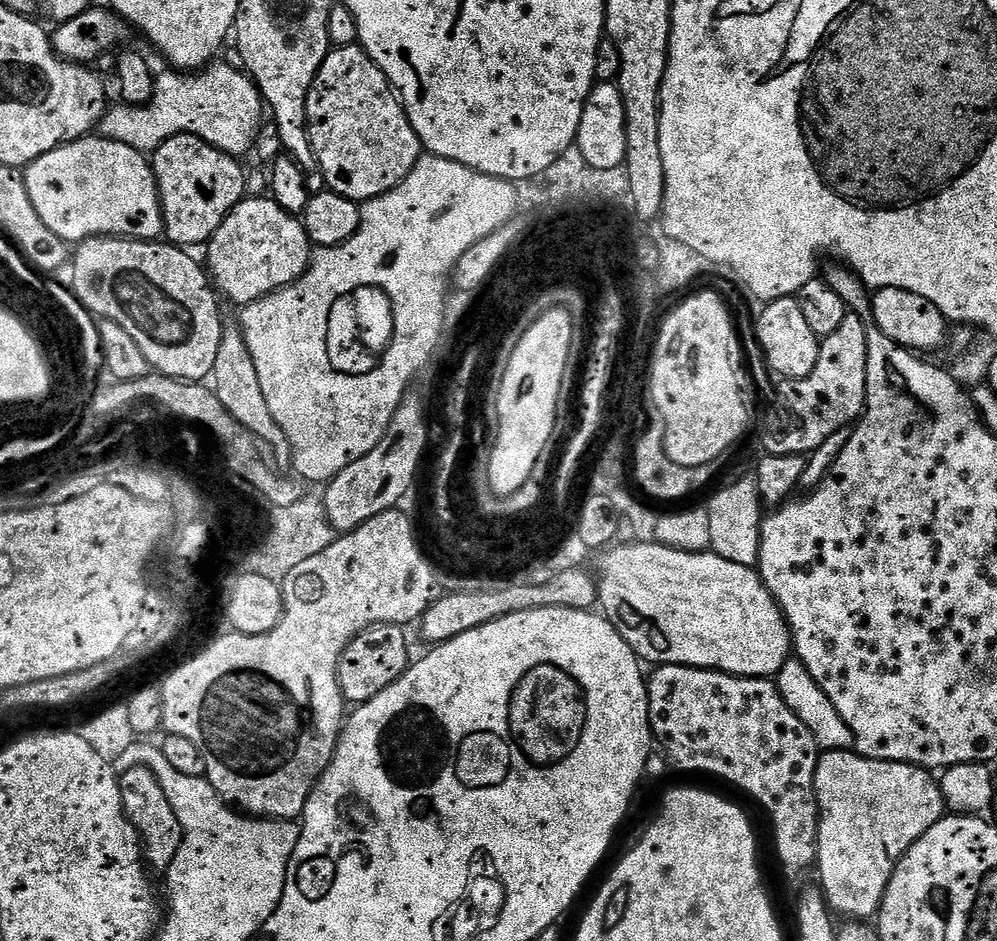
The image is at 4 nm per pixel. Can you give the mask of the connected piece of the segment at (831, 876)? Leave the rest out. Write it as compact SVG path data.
M828 750L821 755L816 771L816 804L820 807L820 819L816 822L816 835L814 837L816 845L815 867L820 868L819 887L822 889L824 898L828 901L829 909L833 913L839 914L841 912L842 915L848 916L844 918L851 918L856 922L871 921L871 916L873 919L879 913L880 903L886 894L886 886L890 882L898 862L906 854L906 850L910 850L910 846L914 846L914 842L918 842L918 838L922 838L922 834L926 834L926 830L930 830L930 826L937 824L946 815L942 790L937 777L929 769L919 768L913 764L903 764L902 762L871 760L861 756L855 750Z

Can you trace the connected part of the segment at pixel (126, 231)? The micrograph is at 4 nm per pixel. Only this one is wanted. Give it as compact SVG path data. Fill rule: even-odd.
M89 134L81 140L42 154L24 172L26 190L38 218L69 242L88 240L92 236L119 236L129 240L151 240L164 236L164 215L160 209L160 191L156 188L156 175L152 172L149 157L143 152L126 146L126 142L107 140L103 134Z

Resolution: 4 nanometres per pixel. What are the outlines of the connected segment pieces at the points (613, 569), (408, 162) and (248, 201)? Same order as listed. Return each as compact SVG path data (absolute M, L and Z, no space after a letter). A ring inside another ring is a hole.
M630 542L621 548L612 546L603 553L600 560L600 574L598 573L599 607L603 615L615 628L620 630L622 638L636 651L641 661L652 663L652 666L662 664L685 664L691 668L712 668L715 672L725 672L731 676L759 676L761 678L775 677L777 672L793 655L794 645L792 631L788 629L788 622L784 618L784 612L778 606L778 602L770 594L770 590L764 585L756 568L738 566L738 562L726 562L726 558L716 555L709 550L706 552L679 552L676 548L668 548L665 544Z
M359 43L346 45L344 47L336 46L329 51L327 58L322 62L322 66L314 78L314 82L310 86L310 94L306 102L306 114L308 115L308 137L310 138L310 146L316 155L316 167L319 175L324 175L324 180L328 183L325 185L327 185L331 191L342 194L348 200L355 200L357 202L373 200L382 194L386 194L390 190L394 190L410 173L412 173L414 166L421 158L422 145L420 139L414 130L414 126L410 122L410 118L406 114L403 104L400 103L400 98L396 94L396 89L392 87L384 71L370 59L367 52L360 47Z
M252 194L230 210L208 241L206 251L206 268L215 291L225 301L233 300L236 306L243 306L300 280L312 260L314 245L297 217L282 210L282 206L267 195Z

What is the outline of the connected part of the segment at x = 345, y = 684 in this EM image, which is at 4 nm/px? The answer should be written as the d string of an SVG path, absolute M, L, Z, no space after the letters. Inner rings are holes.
M374 624L365 632L359 632L346 646L342 658L338 662L338 682L349 705L359 706L370 702L386 686L398 682L410 667L408 660L408 636L403 627L398 624Z

